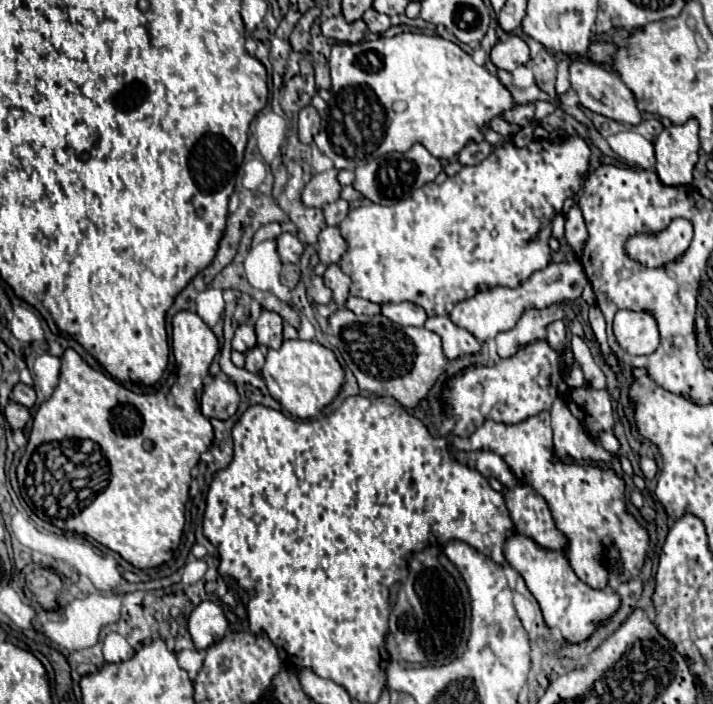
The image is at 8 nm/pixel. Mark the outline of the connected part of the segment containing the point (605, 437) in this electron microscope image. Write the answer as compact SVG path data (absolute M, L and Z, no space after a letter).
M604 432L604 434L598 434L598 440L602 442L602 446L608 450L608 452L618 452L620 450L620 442L616 440L616 436L612 432Z

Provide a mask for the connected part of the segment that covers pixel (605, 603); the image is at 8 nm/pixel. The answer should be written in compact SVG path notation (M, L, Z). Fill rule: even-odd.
M514 534L504 548L504 556L512 568L516 568L526 580L528 590L538 600L544 620L550 628L558 628L568 642L586 640L606 618L610 618L620 608L620 596L606 586L604 590L594 590L584 584L570 568L564 552L544 550L536 546L530 538Z

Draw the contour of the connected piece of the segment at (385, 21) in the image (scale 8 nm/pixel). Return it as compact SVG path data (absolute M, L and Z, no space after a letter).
M370 8L366 14L364 14L364 18L362 18L366 24L368 24L368 30L370 32L386 32L388 28L390 28L390 18L386 16L386 14L380 14L380 12L376 12L374 8Z

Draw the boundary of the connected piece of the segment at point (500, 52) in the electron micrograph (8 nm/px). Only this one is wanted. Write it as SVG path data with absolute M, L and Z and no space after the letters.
M512 34L508 40L498 42L492 48L490 58L500 70L512 72L530 60L530 48L528 48L524 38L518 38L516 34Z

